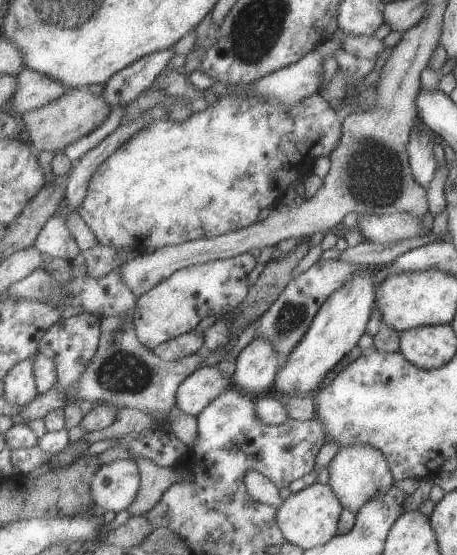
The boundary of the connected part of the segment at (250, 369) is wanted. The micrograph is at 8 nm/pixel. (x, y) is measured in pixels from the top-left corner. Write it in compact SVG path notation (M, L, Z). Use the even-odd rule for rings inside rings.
M265 337L254 339L240 352L233 376L235 388L259 398L272 393L280 354Z

